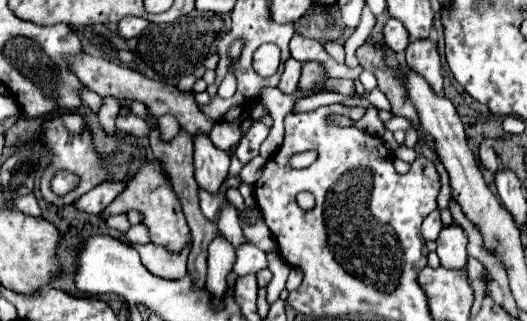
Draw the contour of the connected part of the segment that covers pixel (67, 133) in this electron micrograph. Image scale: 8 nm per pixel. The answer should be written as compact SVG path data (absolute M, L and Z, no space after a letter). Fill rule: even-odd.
M65 114L61 118L55 118L51 122L45 124L45 134L43 134L43 144L53 152L53 162L51 166L43 172L43 178L41 178L41 192L45 196L45 200L49 200L51 204L57 204L57 206L65 206L65 204L71 204L75 202L81 194L89 192L91 188L95 188L97 184L101 184L107 176L107 170L105 166L99 164L95 152L93 152L93 140L91 140L91 134L83 128L85 126L85 120L77 114ZM59 170L67 170L67 172L73 172L77 178L79 178L79 184L75 190L67 192L65 196L59 196L51 190L51 180L55 176L55 172Z

